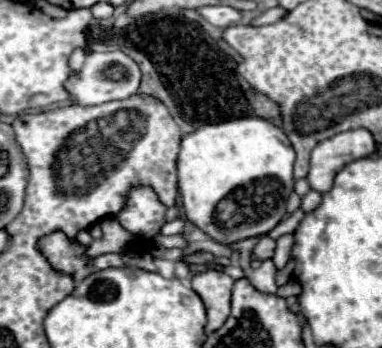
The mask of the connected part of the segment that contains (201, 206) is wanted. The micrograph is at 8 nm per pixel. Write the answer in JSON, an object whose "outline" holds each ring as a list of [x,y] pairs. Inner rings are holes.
{"outline":[[[243,117],[243,119],[231,119],[223,123],[201,125],[197,131],[181,139],[181,147],[177,155],[177,189],[181,193],[181,207],[183,207],[185,219],[221,245],[231,245],[241,239],[269,233],[285,215],[287,197],[293,189],[293,161],[295,161],[295,151],[287,135],[267,119]],[[231,193],[235,195],[233,197],[235,223],[223,225],[221,221],[217,221],[215,209],[217,209],[217,203]]]}

